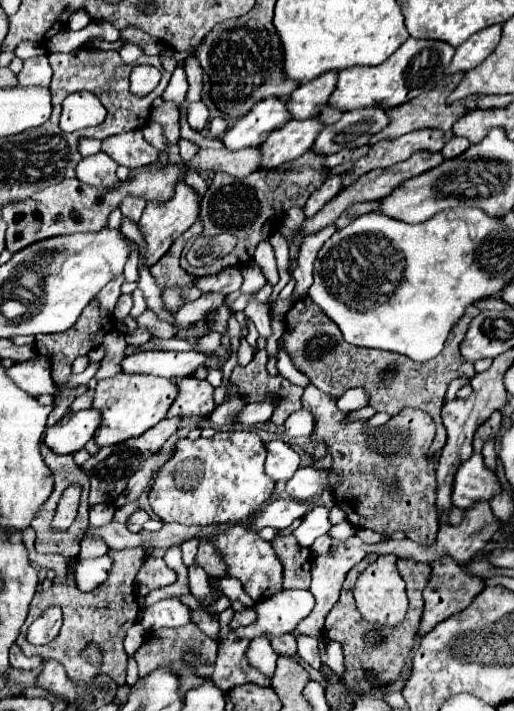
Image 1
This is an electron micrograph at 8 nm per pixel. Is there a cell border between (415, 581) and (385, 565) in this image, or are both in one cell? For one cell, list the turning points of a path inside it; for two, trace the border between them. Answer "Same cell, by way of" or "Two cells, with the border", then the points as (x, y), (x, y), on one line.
Two cells, with the border (379, 629), (398, 625), (408, 613), (407, 585), (405, 585), (401, 575), (399, 575), (398, 558)

